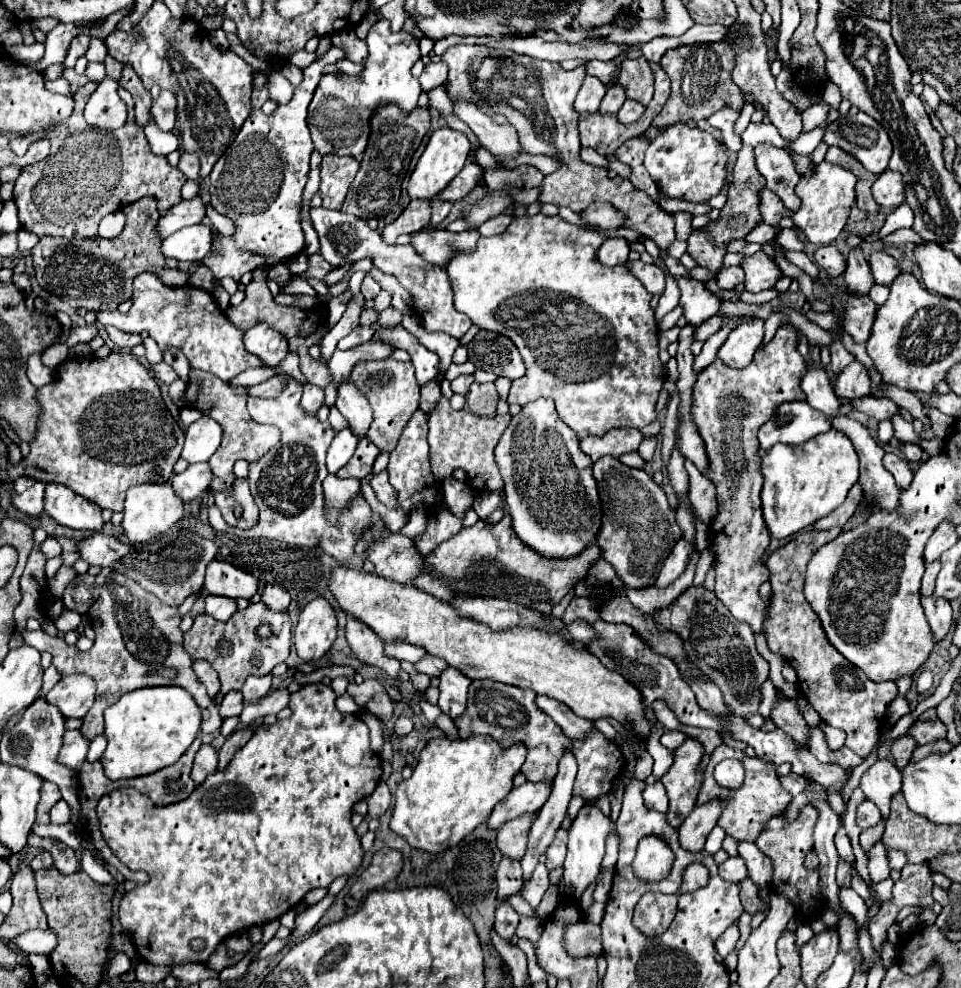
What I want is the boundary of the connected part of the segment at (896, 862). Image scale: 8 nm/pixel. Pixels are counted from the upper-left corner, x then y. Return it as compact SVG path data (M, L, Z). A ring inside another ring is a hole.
M887 849L887 857L889 860L889 866L891 870L899 870L905 866L907 862L907 858L903 851L895 850L895 849Z

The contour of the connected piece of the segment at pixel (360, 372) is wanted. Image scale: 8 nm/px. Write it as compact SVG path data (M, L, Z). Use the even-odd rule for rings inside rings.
M383 359L377 363L359 363L351 377L357 387L361 387L361 393L369 399L373 409L373 423L367 431L367 439L375 443L381 451L393 451L393 447L399 441L399 435L405 427L405 423L411 419L413 411L419 407L419 385L415 379L415 371L411 363L395 361L395 359Z

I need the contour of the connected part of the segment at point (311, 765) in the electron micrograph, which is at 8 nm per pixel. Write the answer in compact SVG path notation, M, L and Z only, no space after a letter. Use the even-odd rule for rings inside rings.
M323 683L305 685L299 691L291 693L291 699L289 699L291 717L281 723L273 723L269 727L263 727L263 725L257 727L257 731L247 741L247 745L235 753L235 757L231 759L227 769L221 773L217 771L217 773L209 775L193 791L193 795L181 803L173 803L169 807L155 807L149 801L149 797L141 795L133 787L121 787L121 789L115 789L101 797L101 801L97 805L97 817L101 823L103 839L107 841L107 845L119 857L119 861L123 865L127 865L133 871L145 871L149 875L149 883L137 885L131 893L125 893L121 907L119 907L119 921L121 921L123 929L133 933L135 949L141 955L141 959L155 963L155 965L169 965L169 967L177 965L177 963L187 963L187 961L203 963L215 951L215 947L229 935L249 929L253 925L265 925L273 919L279 919L285 911L295 907L305 897L307 891L317 889L317 887L329 887L337 877L343 877L343 875L353 877L357 873L357 869L363 863L365 853L361 847L361 837L355 833L355 829L351 825L351 807L357 801L371 795L373 789L377 787L377 783L381 779L381 759L369 747L369 727L365 725L365 721L359 715L341 713L335 707L335 699L337 699L335 691ZM193 935L195 935L195 939L199 937L205 941L205 949L201 949L201 951L191 949Z

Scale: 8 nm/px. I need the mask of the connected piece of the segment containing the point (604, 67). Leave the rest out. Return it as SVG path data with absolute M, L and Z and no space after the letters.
M615 57L611 61L589 61L587 65L587 73L595 75L603 85L613 85L617 81L617 73L621 67L621 57Z

